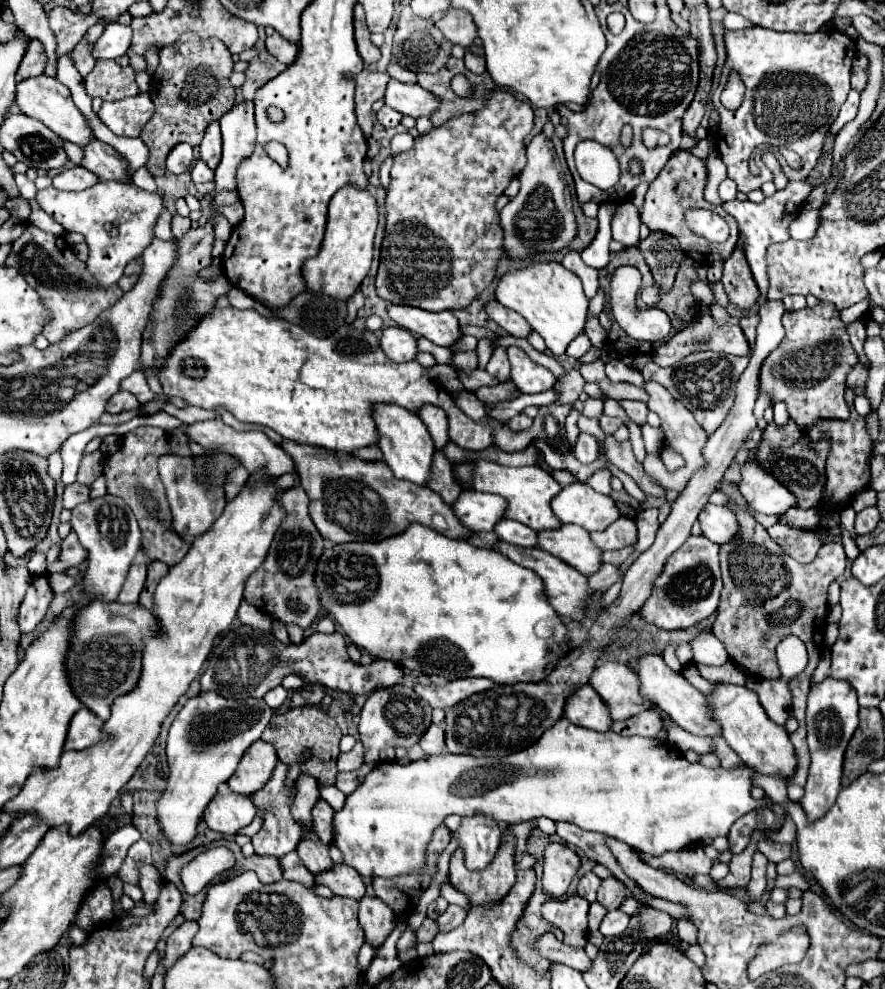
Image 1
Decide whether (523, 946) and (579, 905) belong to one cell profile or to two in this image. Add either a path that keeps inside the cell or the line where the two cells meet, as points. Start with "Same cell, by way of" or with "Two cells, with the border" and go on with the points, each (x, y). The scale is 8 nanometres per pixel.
Two cells, with the border (550, 896), (541, 905), (541, 913), (551, 925), (561, 929), (563, 941)

